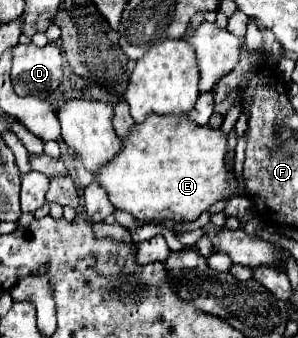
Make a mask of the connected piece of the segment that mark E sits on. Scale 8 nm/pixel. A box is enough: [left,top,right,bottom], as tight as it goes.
[73,114,245,222]

